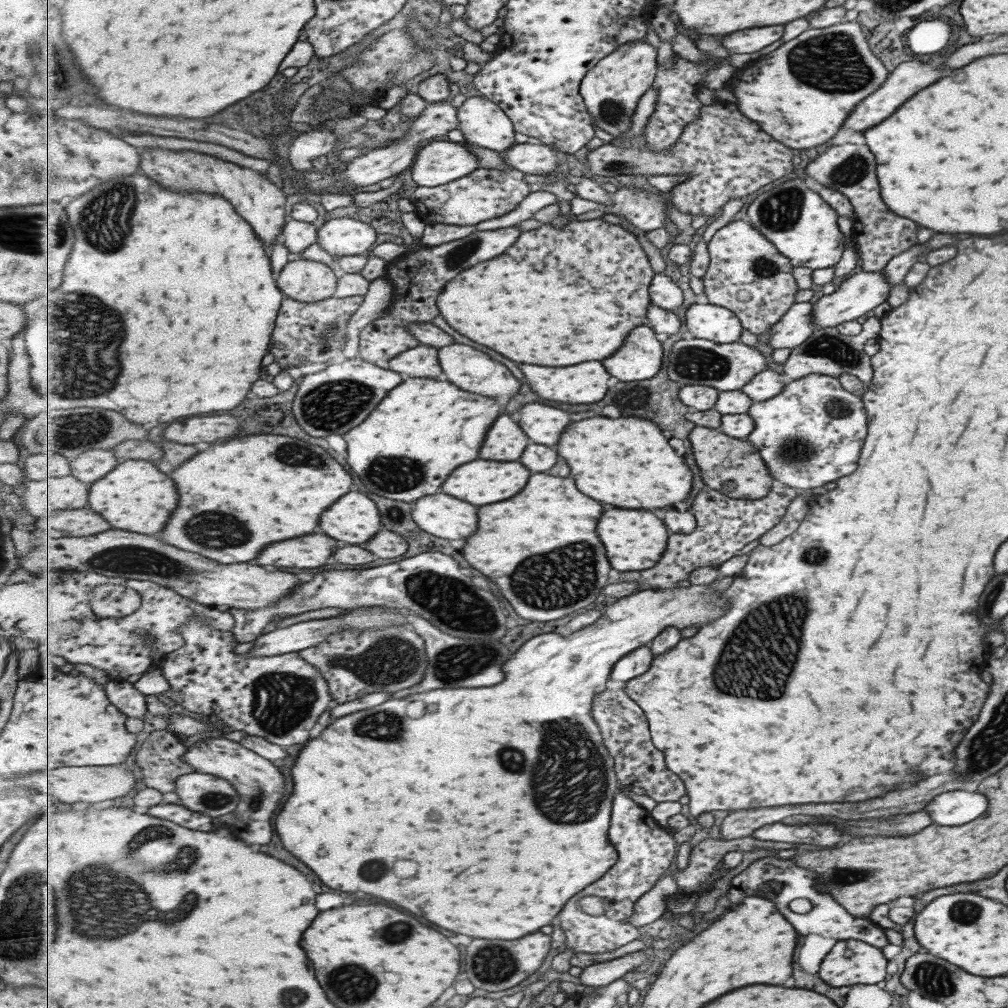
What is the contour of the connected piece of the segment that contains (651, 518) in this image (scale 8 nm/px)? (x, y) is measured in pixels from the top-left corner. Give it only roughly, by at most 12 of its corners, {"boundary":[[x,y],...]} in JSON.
{"boundary":[[613,508],[599,524],[619,572],[657,567],[669,542],[647,510]]}

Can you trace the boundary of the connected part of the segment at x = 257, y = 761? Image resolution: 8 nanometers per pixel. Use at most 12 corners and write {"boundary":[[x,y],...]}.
{"boundary":[[193,739],[183,759],[239,791],[233,832],[269,844],[287,802],[272,760],[241,742]]}

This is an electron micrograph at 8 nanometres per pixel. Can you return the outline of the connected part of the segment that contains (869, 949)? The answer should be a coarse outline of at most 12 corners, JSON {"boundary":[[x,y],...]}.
{"boundary":[[839,940],[819,978],[835,988],[877,984],[887,961],[879,948]]}

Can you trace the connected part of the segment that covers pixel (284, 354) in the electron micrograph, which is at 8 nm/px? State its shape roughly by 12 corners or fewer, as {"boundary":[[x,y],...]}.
{"boundary":[[360,296],[286,297],[274,361],[284,370],[343,352]]}

